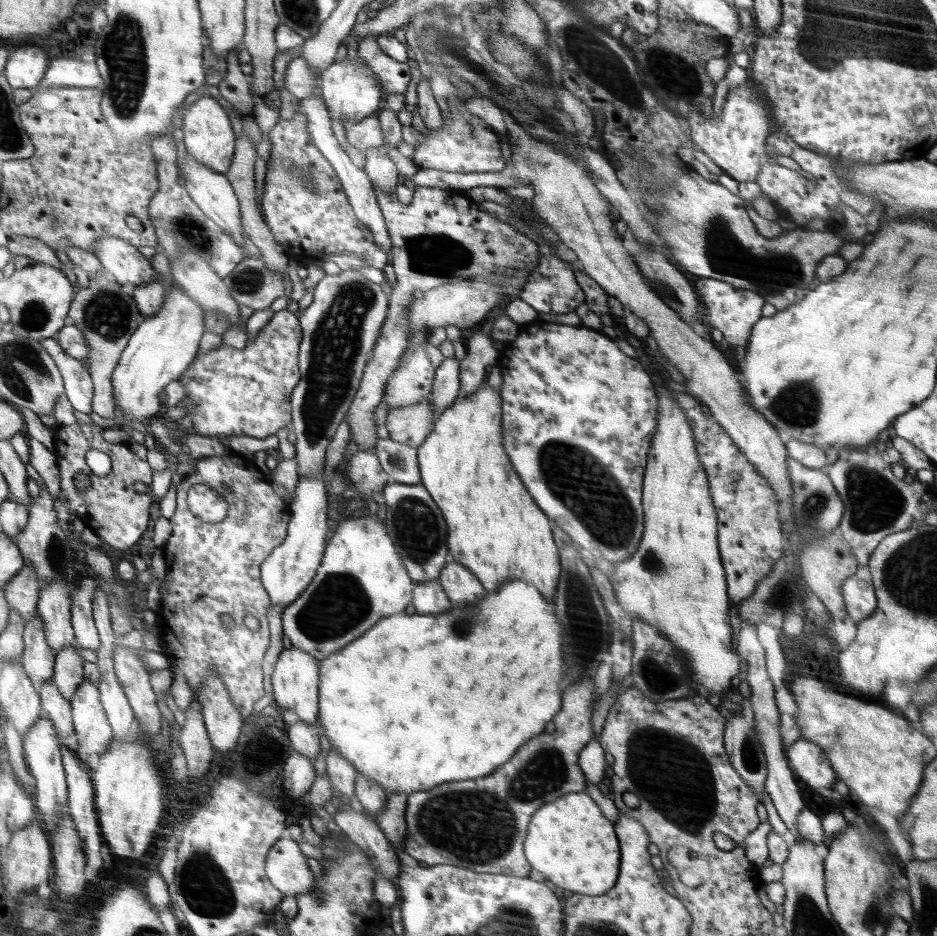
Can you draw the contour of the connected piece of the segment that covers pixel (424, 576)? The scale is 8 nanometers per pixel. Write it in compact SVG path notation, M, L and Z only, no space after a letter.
M389 482L383 488L382 494L386 503L386 530L389 531L389 536L394 538L393 542L398 542L398 550L402 550L402 562L406 562L410 578L414 578L414 582L418 583L438 579L448 554L448 528L429 490L420 483Z

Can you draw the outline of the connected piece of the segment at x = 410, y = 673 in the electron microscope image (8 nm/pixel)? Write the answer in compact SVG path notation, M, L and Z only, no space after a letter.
M514 578L514 582L506 582L506 586L502 586L502 590L494 594L486 594L486 598L482 598L482 602L476 602L474 606L460 608L460 605L456 605L442 613L407 612L384 617L378 621L378 626L374 626L374 630L370 630L370 634L358 637L344 649L321 659L321 713L318 717L331 744L330 750L338 751L344 759L348 759L348 762L356 767L357 775L366 775L376 781L386 794L398 791L416 793L433 789L448 780L466 780L490 774L494 768L498 769L500 764L504 765L510 760L512 752L516 752L524 742L528 742L530 736L539 736L540 732L544 732L546 722L556 717L564 704L564 688L560 686L564 670L566 668L562 658L562 622L556 618L554 604L548 602L532 582L524 578Z

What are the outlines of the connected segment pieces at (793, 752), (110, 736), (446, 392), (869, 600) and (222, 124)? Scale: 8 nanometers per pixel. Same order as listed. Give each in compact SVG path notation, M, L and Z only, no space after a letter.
M800 737L786 750L789 767L811 788L834 788L837 779L826 753L810 739Z
M86 679L74 696L73 715L80 739L80 758L96 763L98 755L106 753L114 741L115 732L102 701L101 687Z
M454 355L452 358L445 358L444 362L437 367L436 376L433 380L433 391L430 395L435 419L438 419L446 408L458 400L460 362L461 360Z
M861 566L841 590L844 592L845 607L849 617L858 624L877 612L878 598L873 586L873 574L869 566Z
M207 91L192 99L192 105L186 115L184 131L184 143L188 152L218 172L230 172L236 156L234 154L234 125L229 112L226 112L224 106Z

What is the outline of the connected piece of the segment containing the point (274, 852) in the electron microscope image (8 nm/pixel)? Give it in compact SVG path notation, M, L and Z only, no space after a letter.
M287 836L270 849L265 874L269 882L287 896L311 892L314 875L306 859L298 842Z

